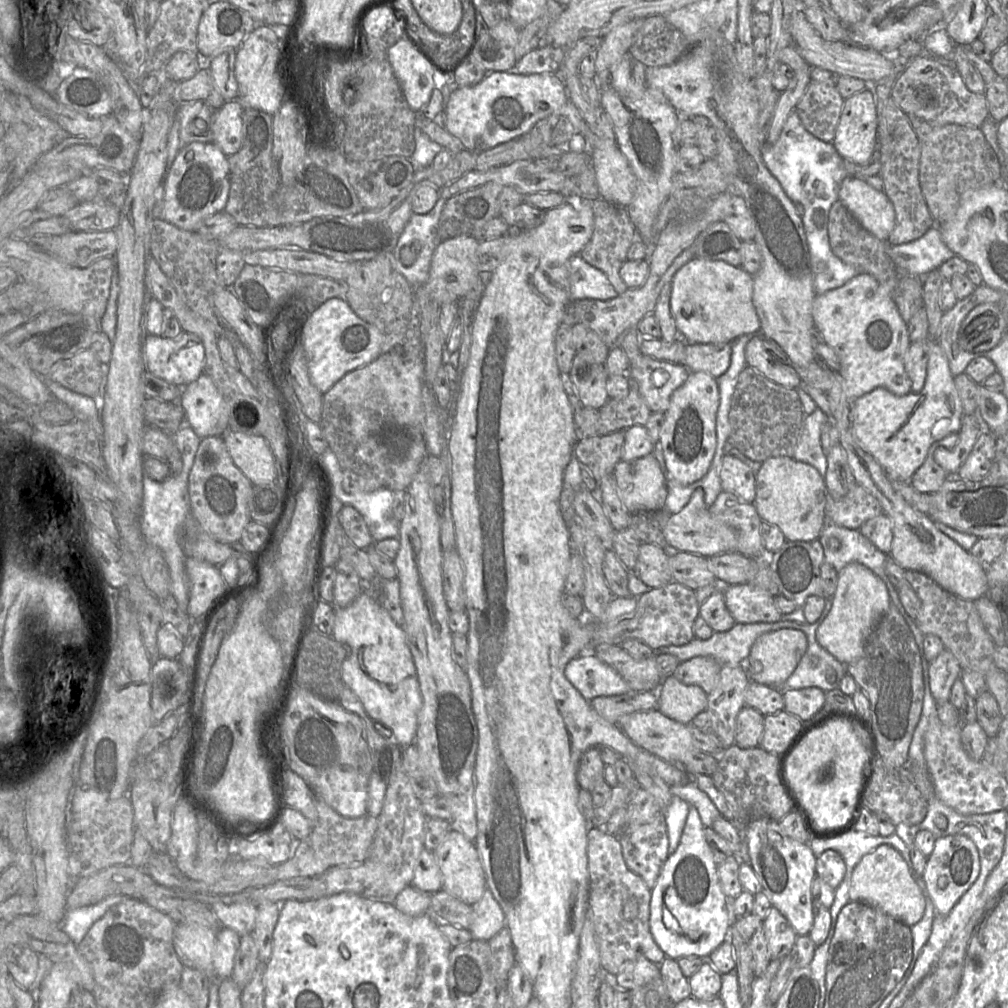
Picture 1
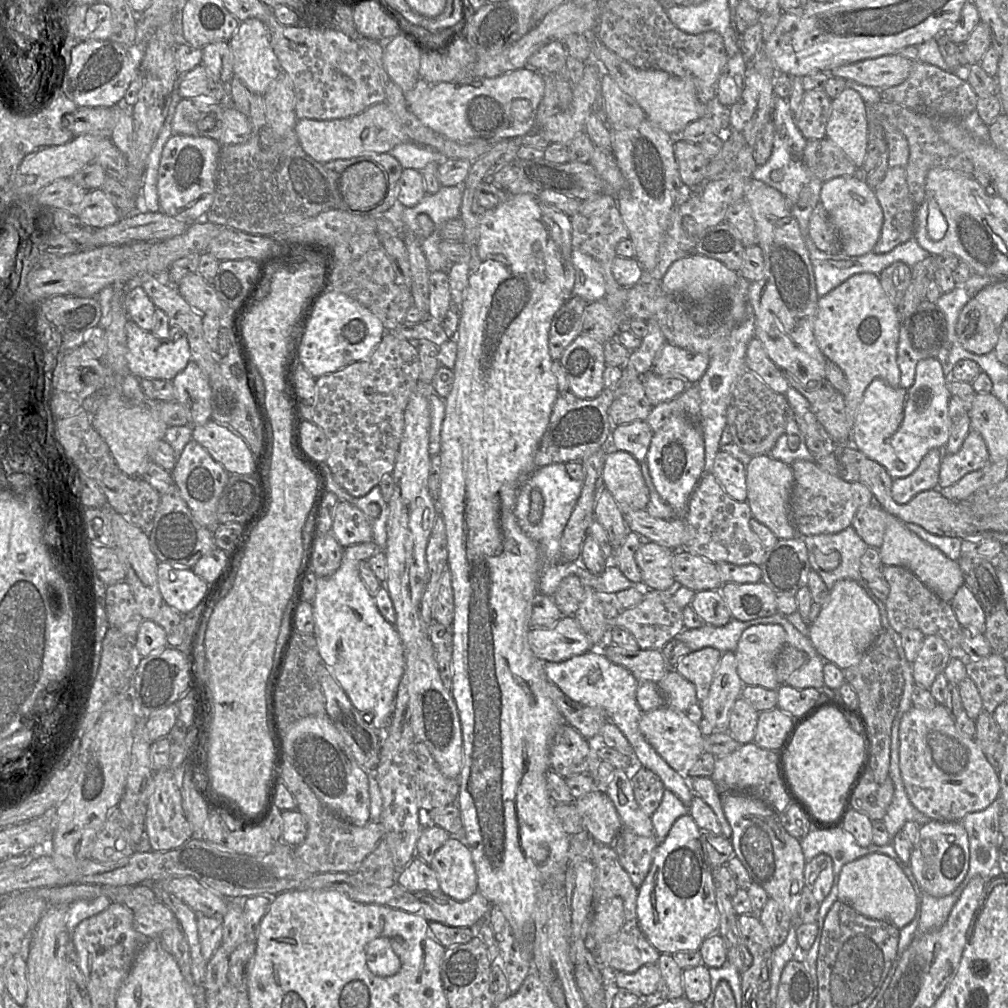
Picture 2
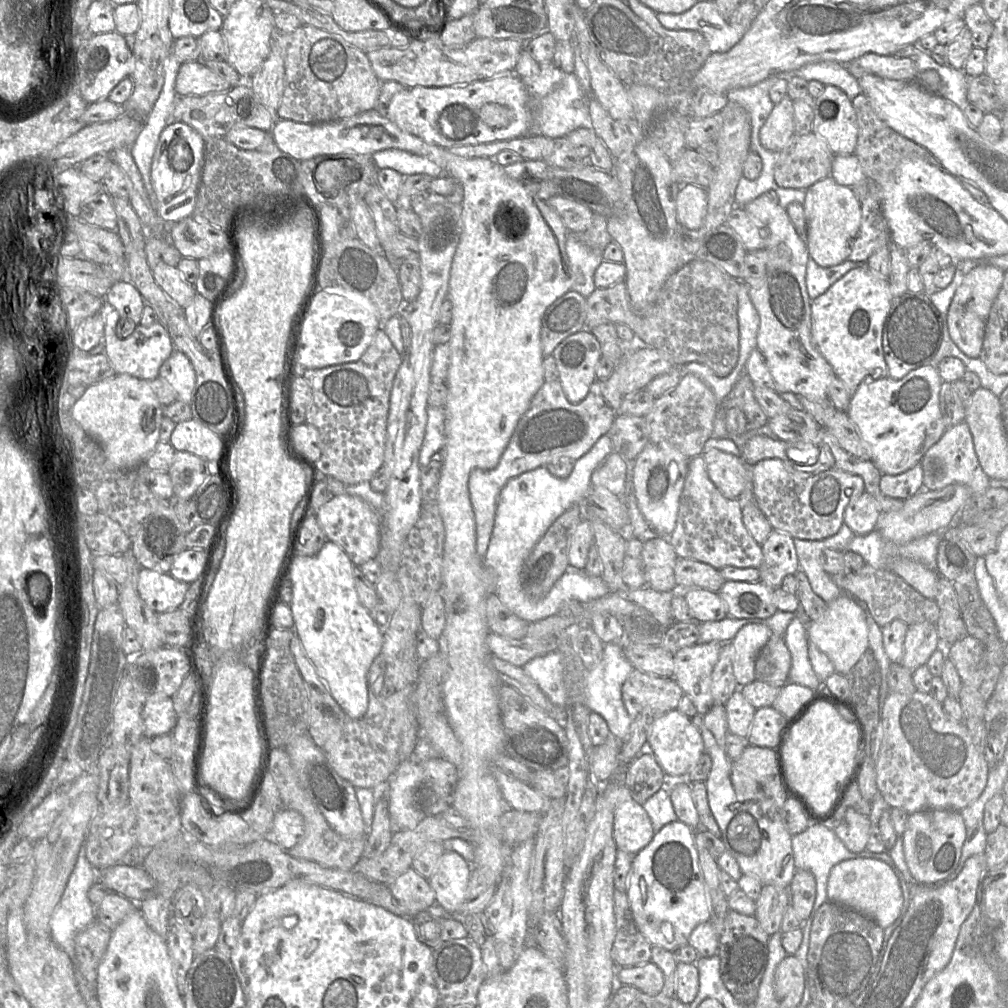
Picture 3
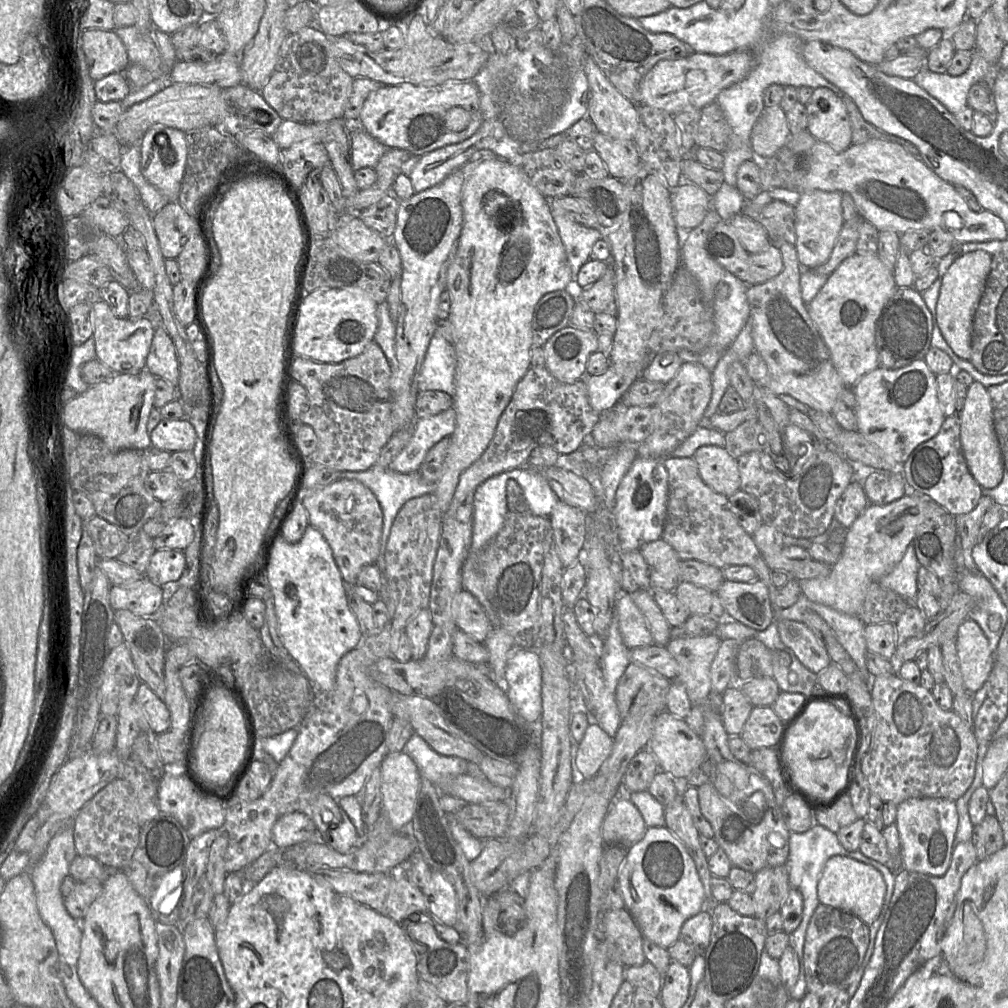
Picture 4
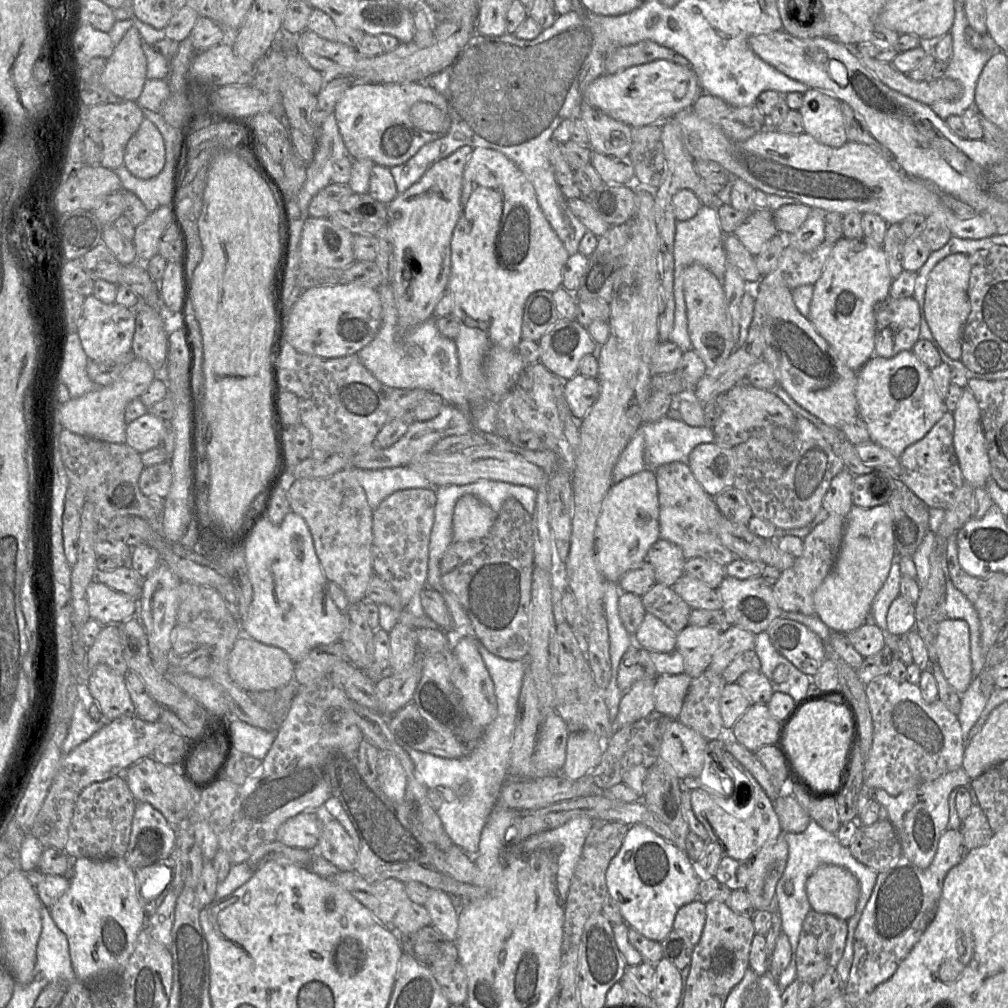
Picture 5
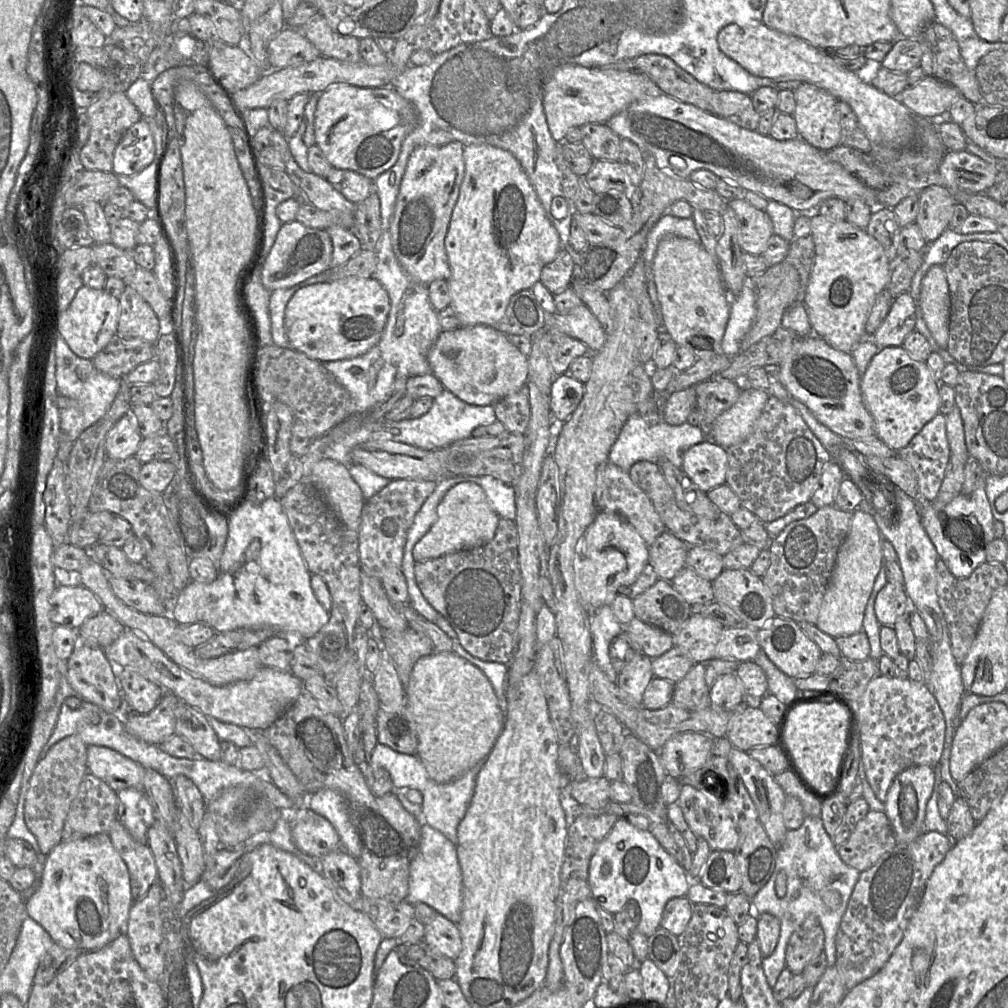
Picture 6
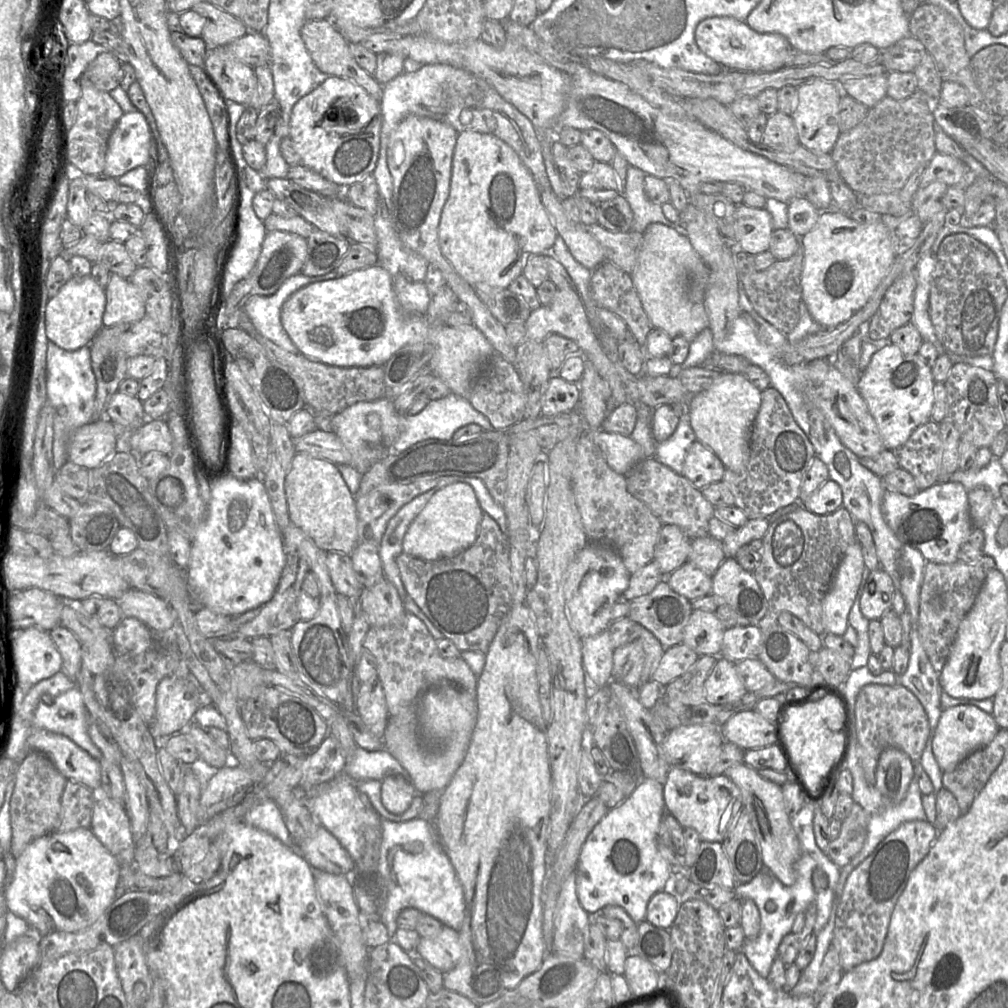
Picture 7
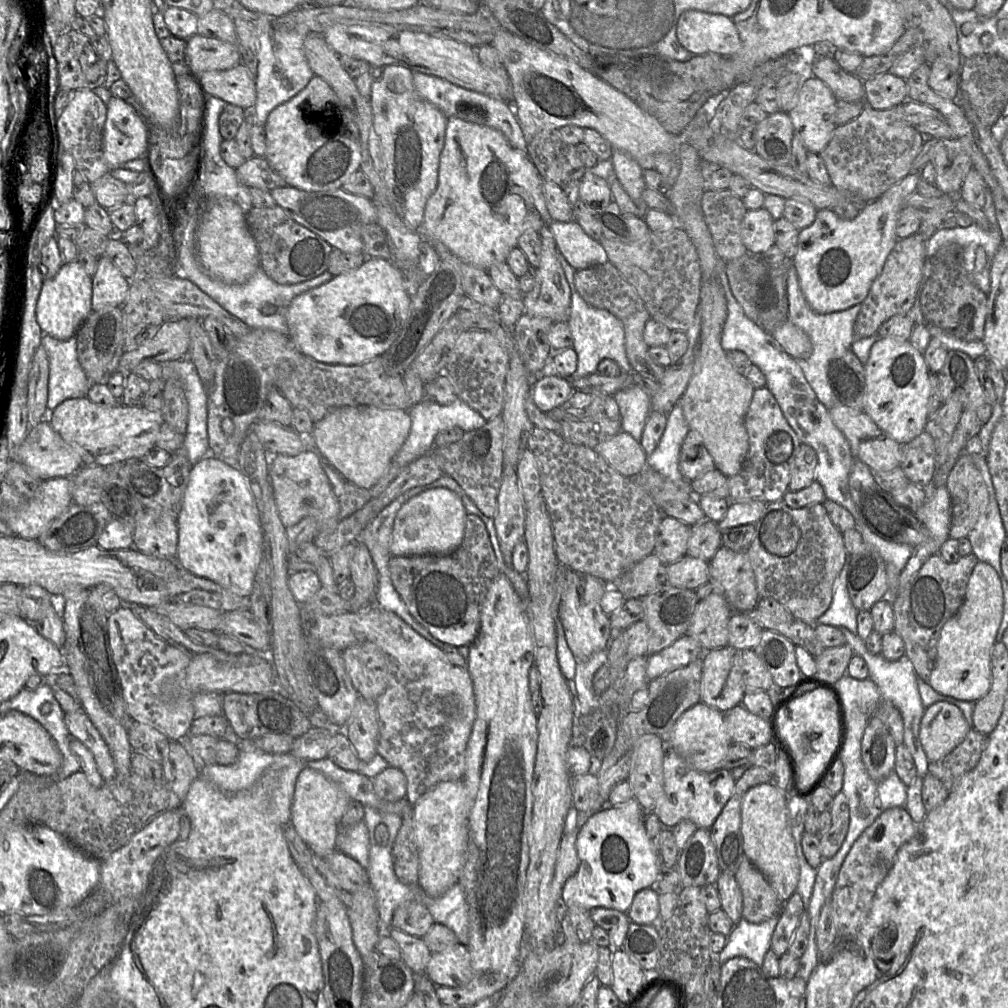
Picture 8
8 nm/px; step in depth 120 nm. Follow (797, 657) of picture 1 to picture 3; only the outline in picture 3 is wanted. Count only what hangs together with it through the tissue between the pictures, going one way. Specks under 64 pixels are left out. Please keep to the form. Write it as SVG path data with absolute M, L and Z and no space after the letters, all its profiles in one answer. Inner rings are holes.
M750 624L740 629L733 639L733 673L740 688L756 680L756 659L771 635L766 625Z

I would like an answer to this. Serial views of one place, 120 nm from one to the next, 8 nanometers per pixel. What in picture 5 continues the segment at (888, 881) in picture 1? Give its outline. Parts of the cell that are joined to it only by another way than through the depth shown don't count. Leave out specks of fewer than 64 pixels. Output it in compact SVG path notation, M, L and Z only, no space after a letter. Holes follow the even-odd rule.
M831 864L819 866L806 882L811 910L847 921L856 912L859 884L847 869Z

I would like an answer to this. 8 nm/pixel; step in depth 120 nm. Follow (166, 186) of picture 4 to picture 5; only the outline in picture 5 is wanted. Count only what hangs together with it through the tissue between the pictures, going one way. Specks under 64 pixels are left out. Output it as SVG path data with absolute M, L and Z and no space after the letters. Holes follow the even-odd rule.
M144 119L126 145L123 165L134 176L150 179L163 170L165 162L163 137L153 122Z

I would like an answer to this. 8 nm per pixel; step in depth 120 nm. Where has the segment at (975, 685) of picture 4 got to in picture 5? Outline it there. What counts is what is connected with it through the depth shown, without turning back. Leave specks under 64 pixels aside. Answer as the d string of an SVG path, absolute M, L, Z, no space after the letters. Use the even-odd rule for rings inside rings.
M958 619L942 621L938 626L935 651L948 683L959 693L965 692L974 679L968 623Z

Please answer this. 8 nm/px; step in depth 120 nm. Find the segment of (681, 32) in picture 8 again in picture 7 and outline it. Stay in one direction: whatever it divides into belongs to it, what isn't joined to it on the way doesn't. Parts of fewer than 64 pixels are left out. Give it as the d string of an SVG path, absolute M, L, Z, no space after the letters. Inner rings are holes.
M729 16L705 18L695 29L695 42L708 57L724 68L741 72L773 72L786 66L794 50L786 37L778 33L759 33L745 21Z

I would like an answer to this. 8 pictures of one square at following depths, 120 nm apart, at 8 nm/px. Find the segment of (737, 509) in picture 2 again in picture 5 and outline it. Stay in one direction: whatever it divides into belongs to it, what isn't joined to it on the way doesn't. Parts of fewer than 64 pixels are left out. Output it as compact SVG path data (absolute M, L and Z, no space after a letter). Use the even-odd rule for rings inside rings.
M671 462L655 470L659 500L660 538L677 545L686 560L701 557L726 566L738 557L726 548L710 528L705 514L714 498L709 496L693 476L686 463Z

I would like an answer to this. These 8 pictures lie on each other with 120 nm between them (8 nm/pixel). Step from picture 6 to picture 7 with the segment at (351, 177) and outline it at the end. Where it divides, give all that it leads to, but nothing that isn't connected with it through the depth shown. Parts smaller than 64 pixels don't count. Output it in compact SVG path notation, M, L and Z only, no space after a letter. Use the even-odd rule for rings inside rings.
M303 165L290 166L286 178L321 195L345 198L347 187L342 187Z

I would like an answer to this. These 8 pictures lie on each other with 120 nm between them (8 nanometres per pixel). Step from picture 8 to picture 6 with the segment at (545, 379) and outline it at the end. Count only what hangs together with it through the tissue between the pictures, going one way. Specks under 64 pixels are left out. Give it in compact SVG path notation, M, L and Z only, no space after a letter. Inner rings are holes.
M569 374L556 375L551 387L549 408L552 416L561 422L570 418L584 394L584 383Z

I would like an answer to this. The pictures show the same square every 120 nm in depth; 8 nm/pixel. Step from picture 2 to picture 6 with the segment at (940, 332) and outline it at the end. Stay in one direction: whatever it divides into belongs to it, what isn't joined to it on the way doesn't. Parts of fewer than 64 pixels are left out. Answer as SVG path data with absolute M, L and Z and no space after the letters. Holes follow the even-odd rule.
M908 292L899 294L893 301L887 316L872 335L879 347L902 346L904 339L915 330L916 304Z

